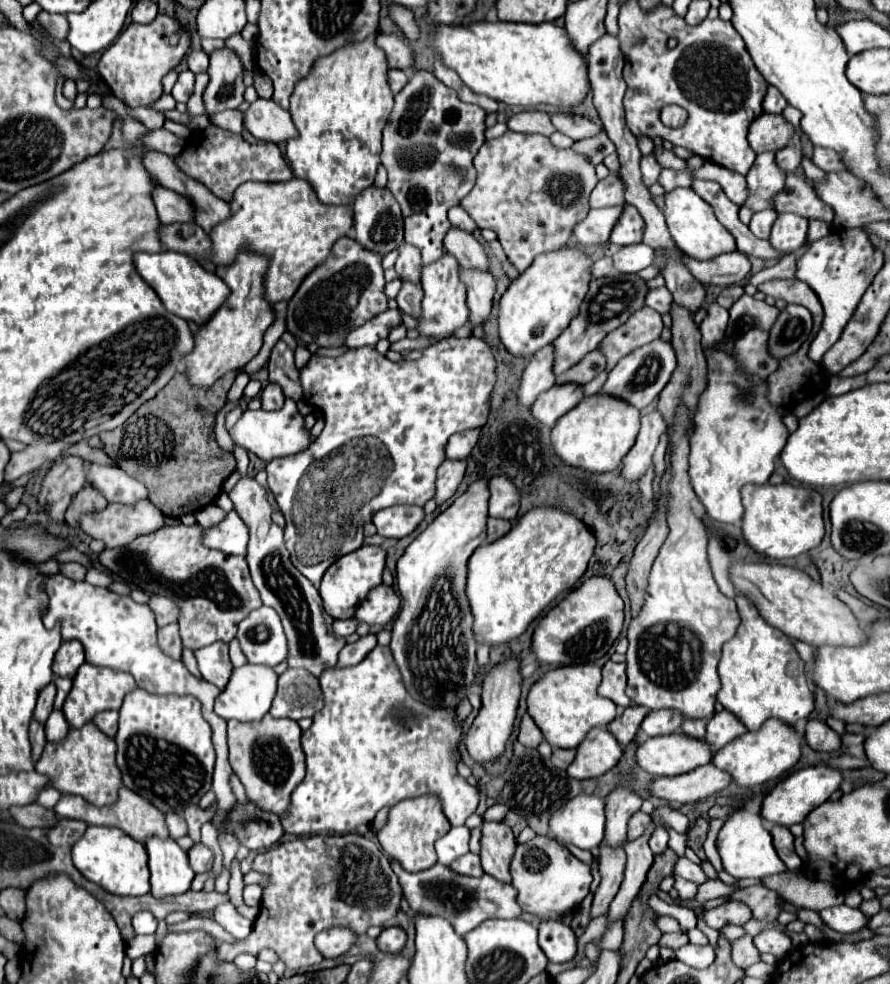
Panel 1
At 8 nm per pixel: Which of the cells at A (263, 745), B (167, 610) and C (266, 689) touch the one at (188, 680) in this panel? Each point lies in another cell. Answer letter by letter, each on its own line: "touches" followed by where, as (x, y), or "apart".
A: touches (228, 748)
B: touches (153, 614)
C: touches (215, 712)

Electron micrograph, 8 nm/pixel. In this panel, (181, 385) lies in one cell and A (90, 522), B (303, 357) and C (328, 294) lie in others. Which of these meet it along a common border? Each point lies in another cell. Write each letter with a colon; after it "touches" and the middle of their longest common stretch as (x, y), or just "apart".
A: touches (157, 506)
B: apart
C: apart

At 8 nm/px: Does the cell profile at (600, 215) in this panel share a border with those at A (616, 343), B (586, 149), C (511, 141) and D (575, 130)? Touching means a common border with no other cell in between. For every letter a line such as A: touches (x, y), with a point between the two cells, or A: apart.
A: apart
B: apart
C: touches (578, 222)
D: apart

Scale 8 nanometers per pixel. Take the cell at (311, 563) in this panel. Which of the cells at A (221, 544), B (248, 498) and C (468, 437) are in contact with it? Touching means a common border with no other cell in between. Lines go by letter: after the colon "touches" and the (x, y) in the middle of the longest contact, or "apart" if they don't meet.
A: apart
B: touches (293, 564)
C: touches (454, 434)

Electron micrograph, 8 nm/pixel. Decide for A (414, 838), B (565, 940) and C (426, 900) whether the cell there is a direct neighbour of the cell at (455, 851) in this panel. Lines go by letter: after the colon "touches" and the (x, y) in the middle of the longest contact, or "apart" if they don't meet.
A: touches (437, 841)
B: apart
C: touches (442, 864)

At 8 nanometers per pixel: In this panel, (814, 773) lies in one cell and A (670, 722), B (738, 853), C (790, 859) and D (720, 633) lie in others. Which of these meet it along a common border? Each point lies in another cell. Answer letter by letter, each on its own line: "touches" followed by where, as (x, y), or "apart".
A: apart
B: touches (761, 816)
C: touches (780, 824)
D: apart

